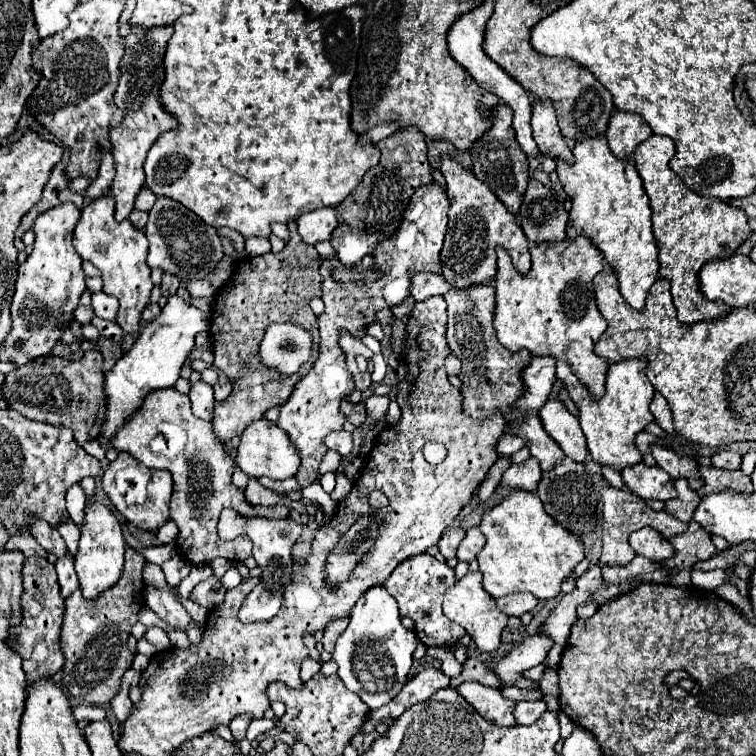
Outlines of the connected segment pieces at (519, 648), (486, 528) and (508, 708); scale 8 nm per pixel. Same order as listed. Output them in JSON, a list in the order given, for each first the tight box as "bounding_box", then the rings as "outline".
[{"bounding_box":[494,635,554,687],"outline":[[[530,635],[522,643],[518,643],[510,653],[506,653],[496,665],[494,675],[500,679],[502,687],[514,685],[516,681],[524,679],[524,671],[544,663],[546,653],[550,651],[554,643],[546,639],[544,635]]]},{"bounding_box":[476,491,584,601],"outline":[[[512,491],[500,505],[496,505],[488,513],[484,513],[484,517],[480,521],[480,531],[486,537],[486,545],[478,553],[476,561],[480,563],[480,571],[484,575],[482,585],[492,597],[504,597],[508,593],[528,591],[542,601],[552,599],[560,593],[562,581],[584,559],[582,543],[576,541],[564,527],[554,523],[554,519],[544,511],[538,495],[530,493],[530,491]]]},{"bounding_box":[456,681,516,727],"outline":[[[476,681],[462,683],[456,687],[456,691],[490,723],[498,727],[514,727],[514,707],[516,703],[512,699],[502,697],[500,689],[480,685]]]}]

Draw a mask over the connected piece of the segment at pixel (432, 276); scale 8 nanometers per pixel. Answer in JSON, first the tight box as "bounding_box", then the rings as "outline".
{"bounding_box":[410,271,450,301],"outline":[[[422,271],[422,273],[414,275],[412,285],[410,285],[410,295],[416,301],[424,301],[432,295],[444,295],[448,289],[450,289],[450,285],[446,283],[446,279],[440,273]]]}

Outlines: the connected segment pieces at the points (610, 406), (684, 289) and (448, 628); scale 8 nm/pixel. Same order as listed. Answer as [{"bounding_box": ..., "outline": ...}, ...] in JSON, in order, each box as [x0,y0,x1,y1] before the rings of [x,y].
[{"bounding_box":[556,359,654,469],"outline":[[[626,359],[610,365],[610,381],[606,383],[606,393],[598,399],[578,383],[574,371],[566,367],[566,363],[558,363],[556,377],[566,383],[566,389],[570,393],[570,399],[580,409],[580,427],[588,441],[588,451],[594,461],[600,465],[610,465],[614,469],[622,469],[628,465],[636,465],[642,457],[638,449],[634,447],[634,437],[640,433],[650,421],[654,421],[654,415],[650,413],[648,405],[654,397],[654,387],[646,379],[646,361],[644,359]]]},{"bounding_box":[634,135,752,323],"outline":[[[652,135],[634,151],[634,163],[644,181],[644,189],[650,197],[654,237],[660,247],[660,277],[672,281],[672,299],[682,323],[696,323],[724,315],[728,307],[718,301],[708,301],[698,291],[698,271],[706,261],[728,259],[736,249],[752,235],[748,215],[730,207],[722,199],[710,199],[690,191],[682,179],[670,169],[670,159],[676,153],[672,139],[664,135]]]},{"bounding_box":[384,553,466,647],"outline":[[[422,553],[422,555],[414,555],[402,561],[384,583],[388,593],[398,601],[400,615],[414,619],[414,631],[420,643],[428,647],[454,647],[460,641],[460,637],[466,635],[466,629],[446,619],[446,615],[440,611],[442,595],[448,587],[454,585],[454,581],[456,577],[454,577],[452,567],[448,567],[446,563],[440,563],[436,557],[428,553]]]}]

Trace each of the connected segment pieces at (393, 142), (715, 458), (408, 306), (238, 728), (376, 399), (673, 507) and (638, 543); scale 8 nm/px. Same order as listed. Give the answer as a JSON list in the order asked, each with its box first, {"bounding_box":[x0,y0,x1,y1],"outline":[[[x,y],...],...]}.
[{"bounding_box":[332,127,432,265],"outline":[[[416,127],[394,131],[390,137],[378,143],[382,151],[380,163],[366,171],[360,185],[338,203],[338,227],[332,233],[332,247],[344,265],[358,265],[364,255],[372,253],[378,241],[390,237],[402,219],[402,213],[420,185],[432,183],[432,171],[426,157],[426,139]]]},{"bounding_box":[712,447,742,469],"outline":[[[722,447],[712,455],[712,465],[720,467],[720,469],[738,469],[740,467],[740,459],[742,459],[740,453],[730,451],[728,447]]]},{"bounding_box":[392,297,414,319],"outline":[[[406,297],[406,299],[404,299],[400,305],[394,305],[394,307],[392,307],[392,313],[394,313],[398,319],[404,319],[406,315],[410,315],[412,307],[414,307],[414,299]]]},{"bounding_box":[228,715,252,741],"outline":[[[238,715],[234,721],[230,721],[228,727],[230,727],[230,731],[232,731],[236,741],[242,741],[246,737],[246,729],[248,729],[250,721],[252,721],[250,715]]]},{"bounding_box":[366,395,390,423],"outline":[[[370,395],[368,399],[366,399],[366,411],[368,411],[368,415],[370,415],[370,423],[376,423],[378,419],[382,419],[384,417],[384,413],[386,413],[386,409],[388,409],[388,403],[390,403],[390,399],[388,399],[388,395]]]},{"bounding_box":[666,479,702,523],"outline":[[[676,479],[674,487],[678,491],[678,497],[666,501],[666,513],[670,513],[670,515],[678,517],[680,521],[688,523],[692,519],[694,509],[698,507],[698,503],[700,503],[702,497],[694,489],[690,489],[690,485],[686,483],[686,479]]]},{"bounding_box":[630,527,674,563],"outline":[[[652,527],[634,531],[630,535],[630,545],[638,555],[644,555],[656,563],[674,555],[672,543],[668,539],[662,539],[662,535],[658,535],[658,531],[652,531]]]}]

